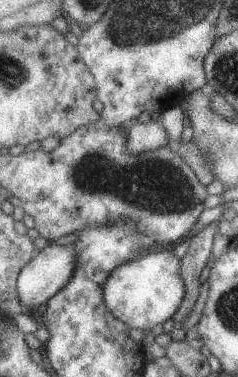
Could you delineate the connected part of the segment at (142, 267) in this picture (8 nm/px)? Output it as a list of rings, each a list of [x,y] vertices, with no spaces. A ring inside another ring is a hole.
[[[172,250],[148,252],[118,265],[103,282],[105,307],[128,329],[150,330],[171,318],[182,302],[185,286],[179,275],[180,259]]]

